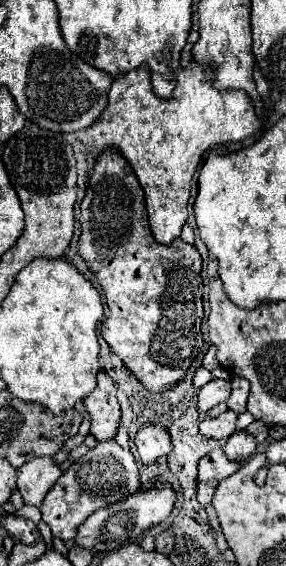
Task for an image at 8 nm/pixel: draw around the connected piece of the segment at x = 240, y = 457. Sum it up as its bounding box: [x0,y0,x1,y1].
[223,430,257,464]

